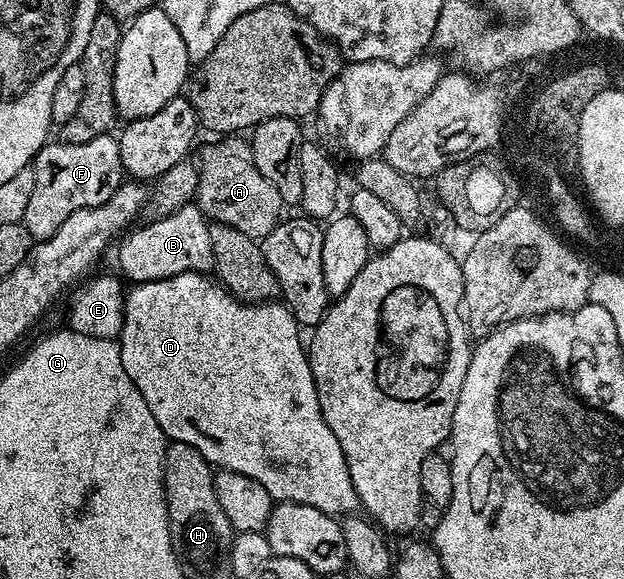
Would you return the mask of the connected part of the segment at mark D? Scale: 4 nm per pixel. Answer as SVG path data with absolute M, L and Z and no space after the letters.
M188 271L178 273L177 276L166 277L164 280L146 281L145 283L132 283L124 292L124 324L118 336L120 345L120 356L122 357L122 369L126 369L126 377L130 377L130 381L134 381L134 385L142 393L142 397L146 397L146 405L150 405L150 413L154 413L154 421L158 421L158 425L162 429L165 439L172 443L185 443L194 449L198 449L198 453L202 453L202 457L211 463L213 468L223 469L225 471L233 471L234 473L242 473L246 477L250 477L254 481L258 481L258 485L262 485L262 489L266 489L266 493L270 493L273 501L283 501L285 503L298 503L300 505L314 505L314 509L322 509L322 513L343 516L345 513L352 513L355 507L358 507L356 490L354 489L354 481L350 481L350 469L346 465L346 457L342 453L342 445L338 445L338 437L334 437L334 433L330 433L330 425L326 425L326 417L322 417L322 409L318 405L318 393L314 385L314 377L310 369L310 361L308 360L308 352L306 350L305 340L300 340L302 328L287 306L280 301L269 301L267 303L246 303L242 299L236 298L228 292L211 274L204 274L198 271Z

